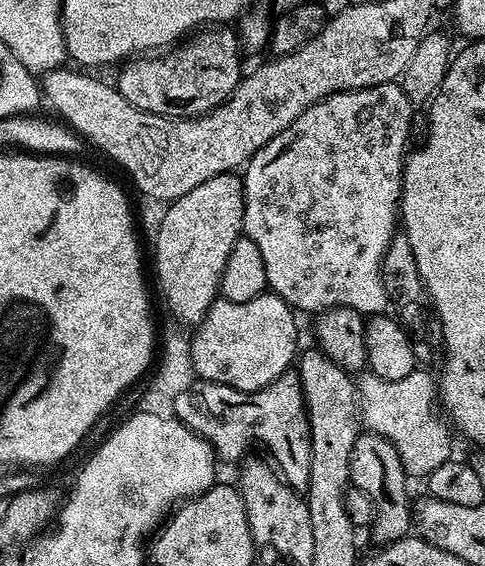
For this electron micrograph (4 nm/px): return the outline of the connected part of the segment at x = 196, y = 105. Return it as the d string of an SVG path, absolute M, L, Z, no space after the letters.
M227 24L203 28L194 36L188 37L178 47L180 50L168 58L139 56L122 63L118 67L119 82L117 81L121 96L125 96L133 108L141 108L145 112L166 118L197 118L210 110L216 110L222 102L229 100L245 74L243 58L239 55L241 38L231 29Z

